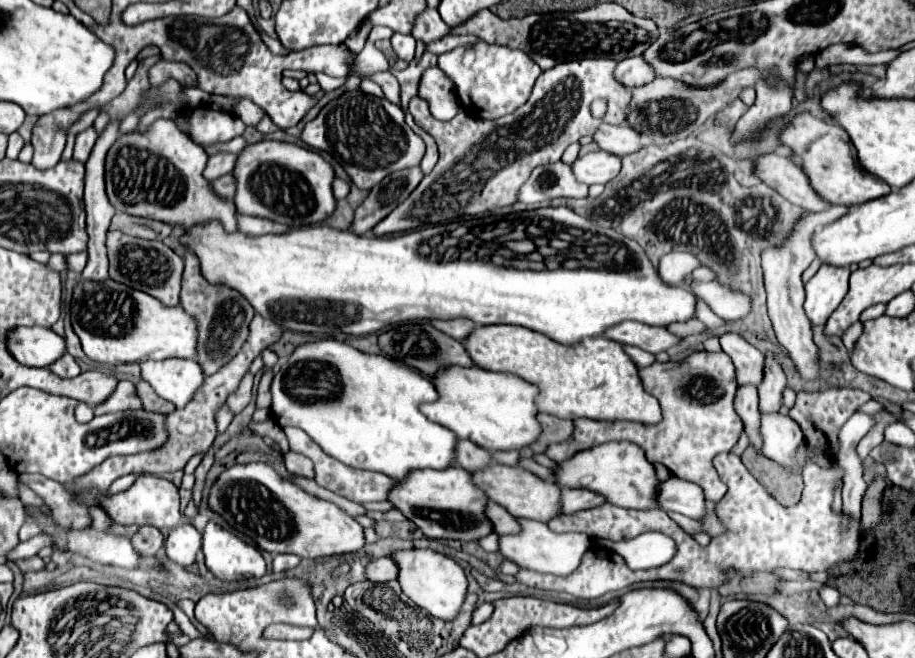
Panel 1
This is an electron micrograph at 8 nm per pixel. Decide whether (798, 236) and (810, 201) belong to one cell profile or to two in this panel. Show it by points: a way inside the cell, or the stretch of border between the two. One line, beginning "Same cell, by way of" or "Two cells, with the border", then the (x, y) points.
Two cells, with the border (806, 211), (812, 213), (821, 213), (822, 211), (825, 211), (827, 208), (830, 208), (830, 205)

